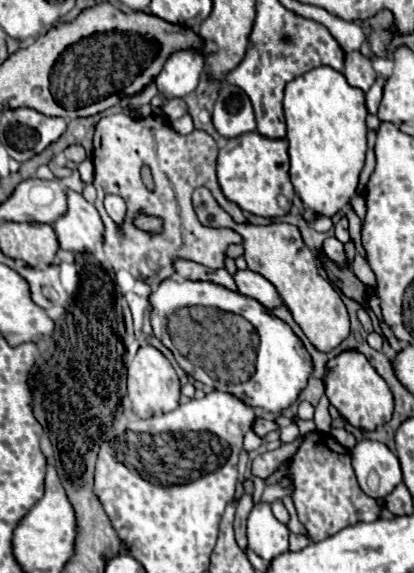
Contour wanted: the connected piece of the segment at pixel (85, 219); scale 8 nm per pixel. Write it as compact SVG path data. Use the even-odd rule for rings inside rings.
M68 193L68 215L58 219L52 227L58 235L60 247L72 253L94 253L96 245L104 243L104 223L92 203L82 193Z

